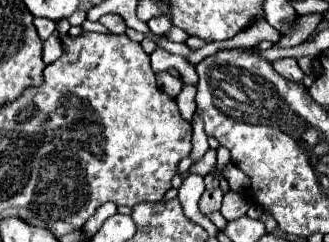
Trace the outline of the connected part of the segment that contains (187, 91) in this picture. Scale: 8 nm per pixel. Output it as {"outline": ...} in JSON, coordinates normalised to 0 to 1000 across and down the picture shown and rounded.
{"outline":[[[556,347],[550,380],[532,413],[538,438],[544,438],[550,479],[556,479],[568,504],[587,504],[587,471],[593,471],[593,364]]]}

